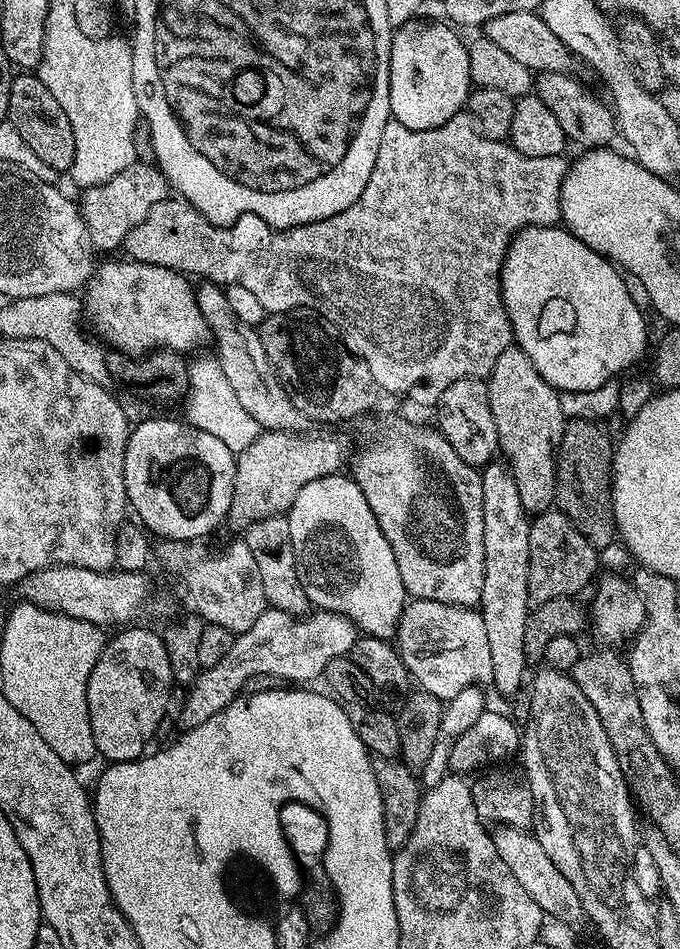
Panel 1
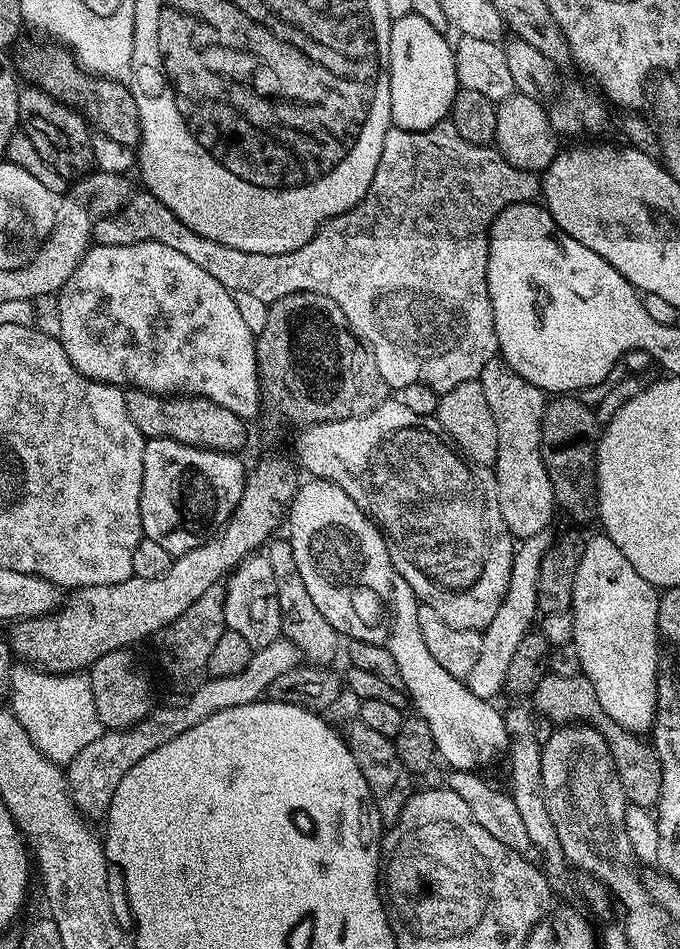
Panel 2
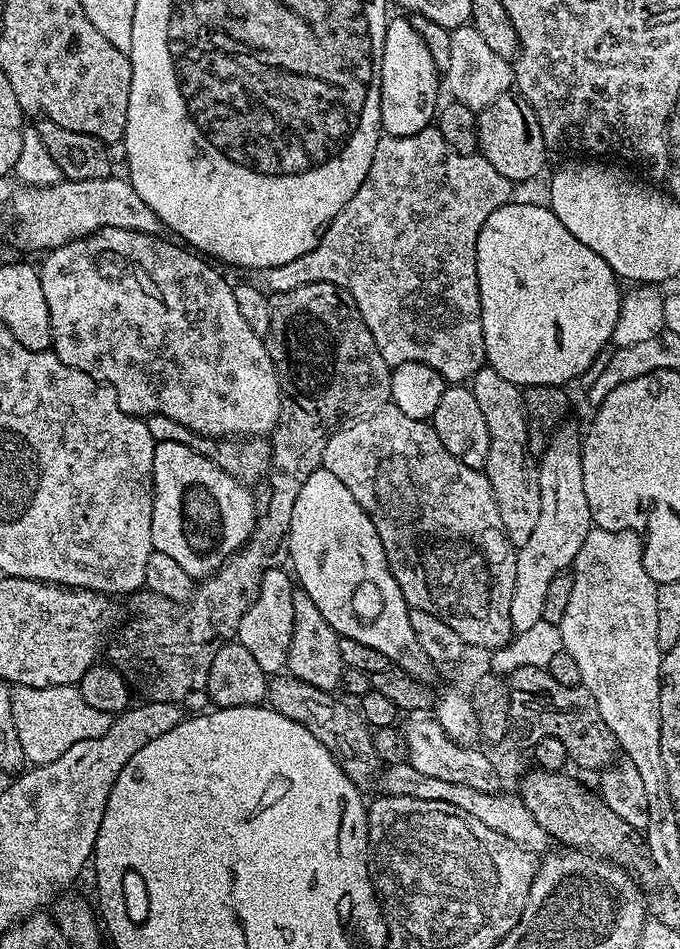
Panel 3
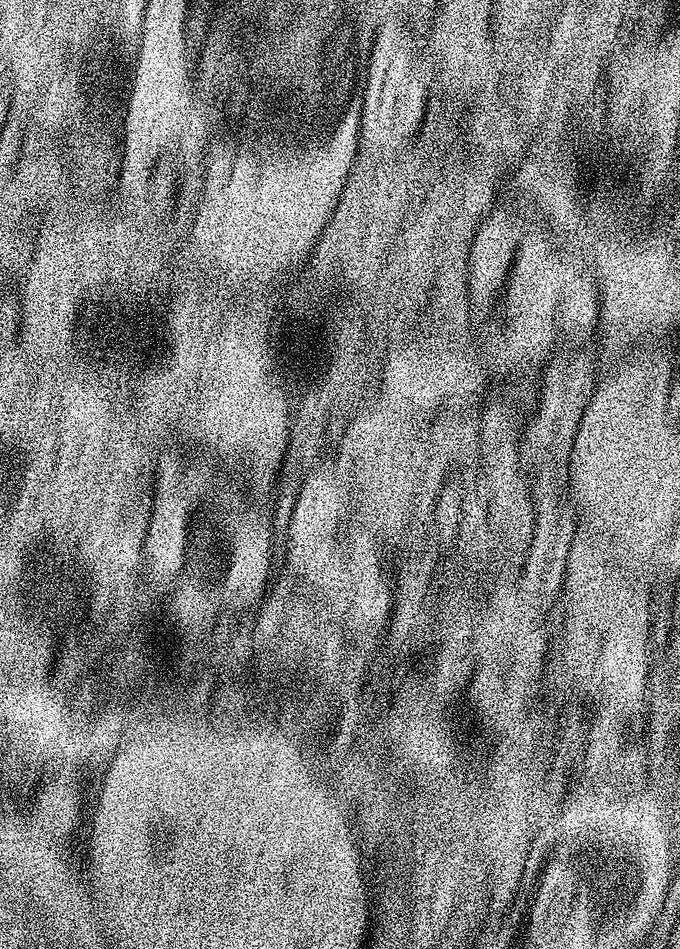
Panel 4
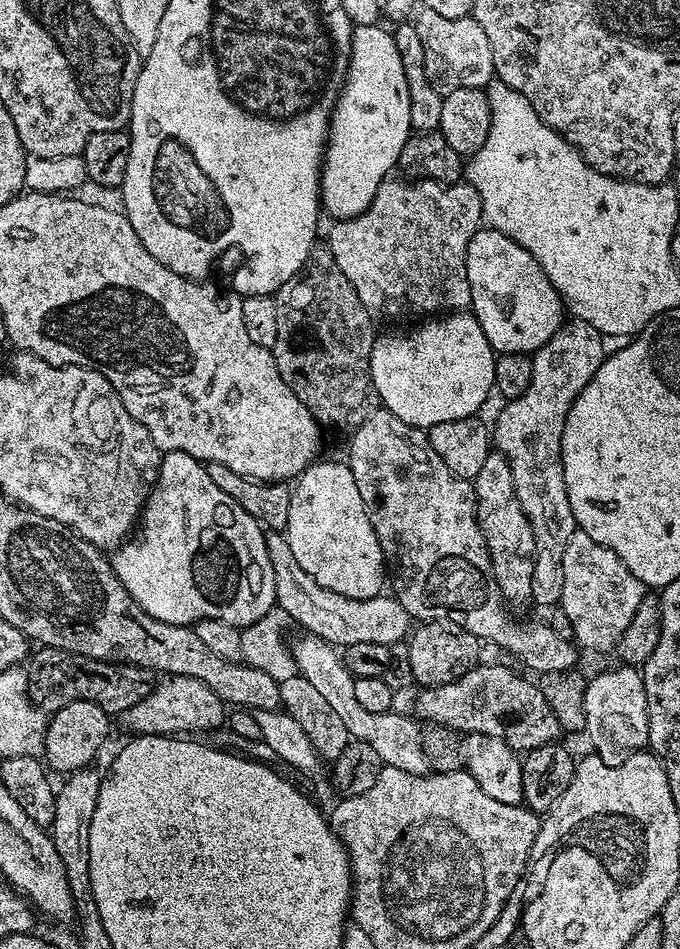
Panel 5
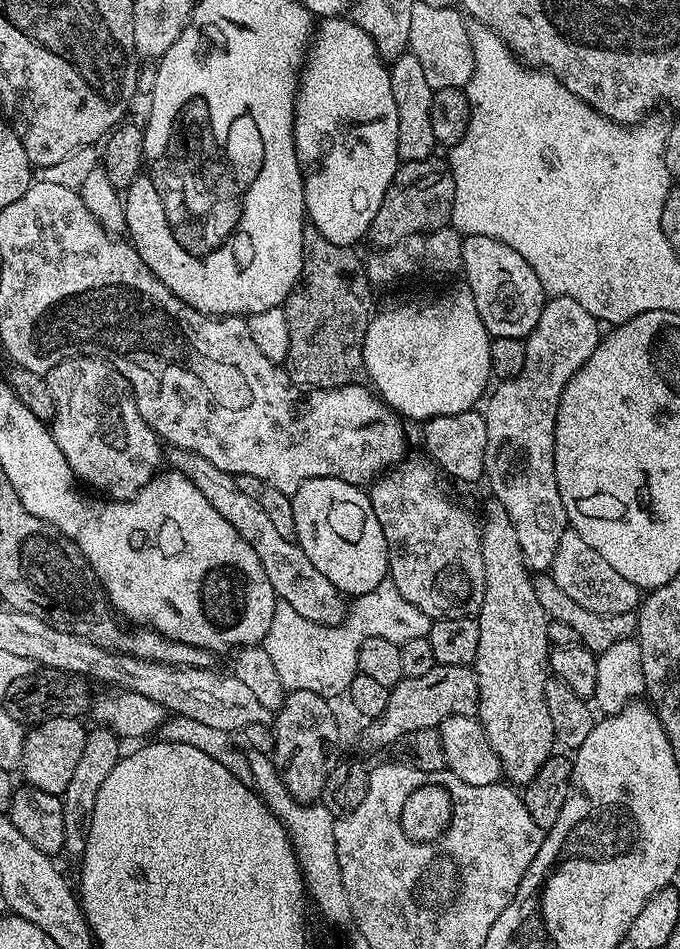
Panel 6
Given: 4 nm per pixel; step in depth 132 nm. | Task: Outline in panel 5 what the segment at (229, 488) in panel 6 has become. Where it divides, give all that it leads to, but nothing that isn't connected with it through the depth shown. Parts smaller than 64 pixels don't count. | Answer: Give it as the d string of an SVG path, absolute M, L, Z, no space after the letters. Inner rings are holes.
M276 530L269 531L266 535L266 546L270 550L270 564L274 566L274 590L277 605L291 623L293 620L294 623L301 624L305 633L322 638L340 650L358 646L358 642L378 642L396 646L400 639L403 641L409 635L414 624L413 617L408 615L408 611L395 595L381 594L374 598L359 600L358 598L346 598L342 594L334 594L334 590L326 590L326 586L318 586L318 582L314 582L314 578L310 578L310 574L302 570L298 558L294 558L294 550L290 550L287 535Z

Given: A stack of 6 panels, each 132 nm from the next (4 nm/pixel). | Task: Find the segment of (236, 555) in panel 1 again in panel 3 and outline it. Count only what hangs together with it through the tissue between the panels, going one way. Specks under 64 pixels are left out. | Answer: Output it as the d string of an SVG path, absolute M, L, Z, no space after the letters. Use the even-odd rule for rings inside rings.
M284 568L270 569L260 583L260 596L251 604L250 610L242 616L242 622L239 623L237 641L253 655L265 674L283 673L288 662L294 622L294 582L287 575L289 576L289 573Z

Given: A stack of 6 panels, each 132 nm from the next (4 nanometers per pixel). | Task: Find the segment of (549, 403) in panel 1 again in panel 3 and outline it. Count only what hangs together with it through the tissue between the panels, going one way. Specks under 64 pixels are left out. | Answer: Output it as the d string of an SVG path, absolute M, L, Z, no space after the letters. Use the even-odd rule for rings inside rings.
M487 366L473 374L470 387L474 398L478 398L478 407L486 417L486 426L490 430L490 454L486 454L482 471L492 487L506 538L518 550L526 542L530 542L530 534L534 534L534 525L538 523L538 514L542 510L538 468L528 451L524 394L521 385L506 382L502 374Z

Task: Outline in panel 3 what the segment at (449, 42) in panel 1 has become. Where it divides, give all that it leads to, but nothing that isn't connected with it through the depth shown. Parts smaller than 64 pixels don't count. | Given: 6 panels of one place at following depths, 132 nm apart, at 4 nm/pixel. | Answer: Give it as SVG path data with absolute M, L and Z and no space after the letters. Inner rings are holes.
M408 18L389 19L382 50L380 71L380 127L389 136L418 134L433 123L438 112L436 99L442 92L442 73L436 68L430 49Z

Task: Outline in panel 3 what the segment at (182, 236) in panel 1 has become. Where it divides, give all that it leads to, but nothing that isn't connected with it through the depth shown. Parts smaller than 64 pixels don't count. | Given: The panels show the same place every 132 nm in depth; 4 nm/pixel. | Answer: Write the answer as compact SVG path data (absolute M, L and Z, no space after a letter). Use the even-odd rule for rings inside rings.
M429 126L424 128L418 134L410 134L409 136L389 136L381 135L378 146L374 150L374 162L368 171L368 177L362 182L362 186L358 186L358 190L354 194L354 198L350 198L350 202L346 202L346 206L342 206L342 210L333 216L328 224L328 229L322 234L322 238L318 242L318 246L314 246L314 250L310 250L310 254L302 254L302 258L294 258L294 262L286 262L286 266L274 266L273 268L261 268L255 273L254 280L259 287L263 288L265 293L279 294L286 290L298 290L298 286L306 286L310 282L330 282L336 284L340 288L350 294L350 298L354 298L356 303L356 311L359 312L364 320L365 326L370 330L370 334L374 338L374 342L378 346L378 354L382 354L382 358L386 358L389 366L405 364L406 362L422 362L426 366L430 366L435 372L445 380L445 382L468 382L471 381L473 374L480 368L485 367L486 357L484 355L484 339L482 338L482 302L478 294L478 278L476 277L476 247L478 246L478 230L482 230L482 222L486 222L486 218L490 218L490 214L494 214L494 210L498 210L503 204L509 203L513 199L512 188L513 181L502 178L502 174L498 174L498 170L494 170L494 166L490 166L490 162L486 162L486 158L479 154L471 156L463 156L458 150L454 150L450 146L450 142L446 142L446 138L442 138L439 127ZM113 174L106 178L89 180L65 180L61 178L56 184L21 187L14 196L16 216L20 221L12 232L12 240L26 252L47 253L53 248L69 244L71 240L82 240L91 232L103 228L134 230L142 234L159 236L162 225L158 214L142 202L138 190L127 178L118 178ZM21 191L21 192L20 192Z

